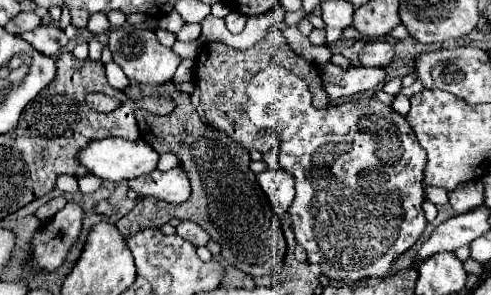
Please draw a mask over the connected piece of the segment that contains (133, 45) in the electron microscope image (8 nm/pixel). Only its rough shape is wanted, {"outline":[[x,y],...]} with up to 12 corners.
{"outline":[[124,25],[108,47],[136,83],[172,81],[180,57],[154,31]]}

